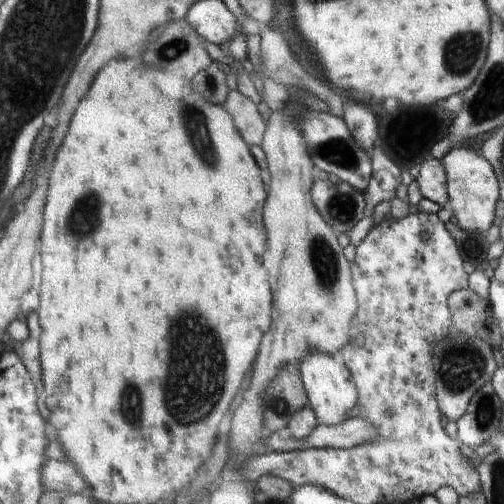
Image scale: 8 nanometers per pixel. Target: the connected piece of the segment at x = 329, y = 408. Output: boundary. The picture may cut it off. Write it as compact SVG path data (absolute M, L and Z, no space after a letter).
M314 350L301 360L298 368L305 392L308 394L308 406L315 413L318 423L324 425L344 423L348 419L348 411L356 404L356 396L359 396L349 369L339 361L338 357L330 357L327 353Z

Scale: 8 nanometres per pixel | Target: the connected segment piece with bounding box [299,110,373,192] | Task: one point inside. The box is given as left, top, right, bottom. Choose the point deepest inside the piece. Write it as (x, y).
(334, 149)

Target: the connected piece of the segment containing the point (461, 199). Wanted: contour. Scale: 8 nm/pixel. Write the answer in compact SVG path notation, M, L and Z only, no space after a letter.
M460 145L453 147L441 160L447 174L449 203L456 222L464 231L476 231L485 236L486 230L492 226L494 208L500 199L500 184L497 174L492 172L493 166L485 157Z

